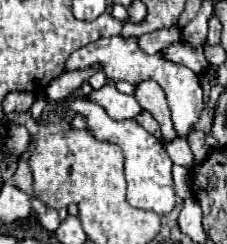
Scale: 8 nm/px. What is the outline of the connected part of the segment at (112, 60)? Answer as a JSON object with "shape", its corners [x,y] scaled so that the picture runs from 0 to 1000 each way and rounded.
{"shape":[[[537,148],[432,156],[423,172],[361,189],[352,205],[335,205],[335,221],[317,221],[317,238],[300,238],[291,287],[370,287],[370,279],[414,270],[423,254],[441,254],[458,270],[449,287],[476,303],[476,344],[511,344],[529,328],[555,328],[590,352],[608,352],[634,328],[678,328],[687,344],[705,344],[705,361],[731,385],[758,500],[767,500],[793,566],[819,566],[828,533],[846,533],[846,516],[863,516],[872,475],[899,443],[894,389],[872,389],[872,303],[863,295],[828,287],[819,270],[740,254],[705,221],[652,230],[617,205],[599,156],[537,156]]]}

